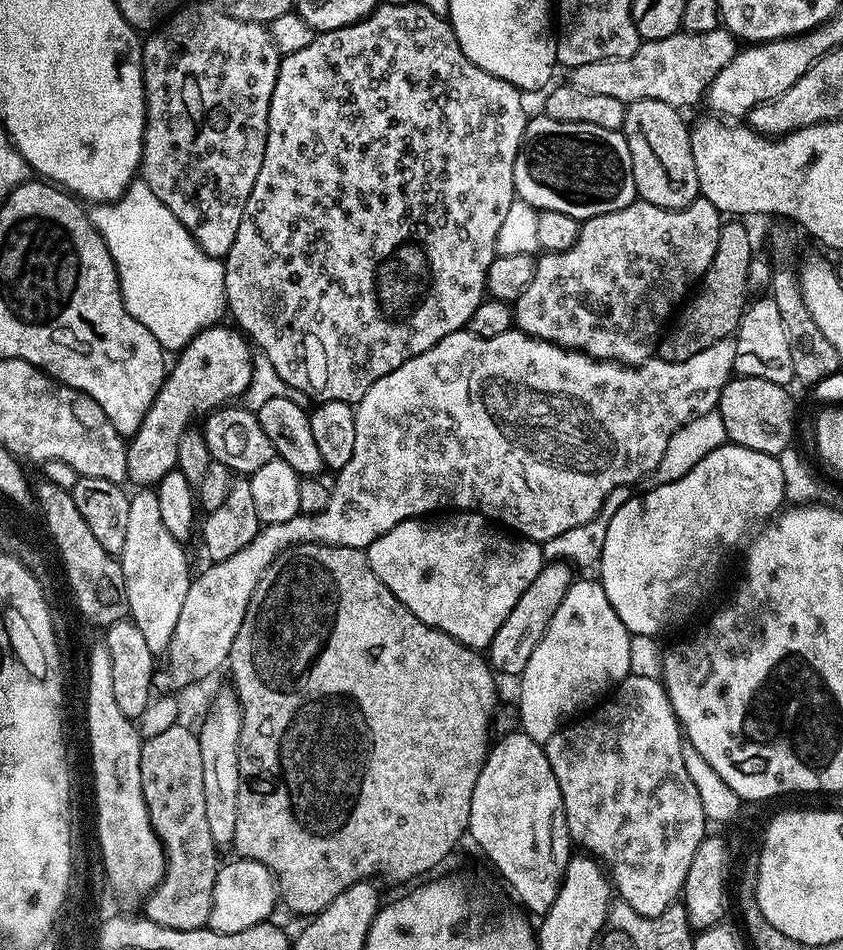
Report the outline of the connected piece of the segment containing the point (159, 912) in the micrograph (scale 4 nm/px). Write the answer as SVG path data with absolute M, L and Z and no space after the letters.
M177 722L174 726L170 726L170 730L162 730L162 734L147 737L141 743L140 757L142 758L142 794L146 802L146 810L164 847L164 857L168 859L162 882L143 901L143 915L150 922L154 922L157 929L169 928L169 933L172 934L201 931L210 918L210 906L214 900L218 846L210 834L210 825L206 819L206 789L202 787L200 737L193 729L191 732L184 722Z

